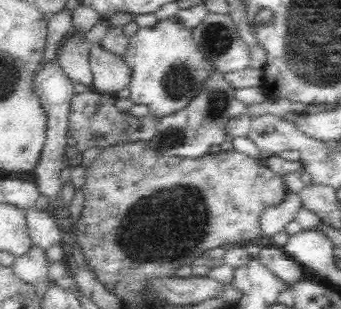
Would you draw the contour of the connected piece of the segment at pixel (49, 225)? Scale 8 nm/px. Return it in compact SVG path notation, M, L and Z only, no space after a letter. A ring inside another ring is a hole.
M36 207L25 210L26 226L36 247L46 250L61 240L58 221L52 217L52 213L45 210L38 210Z

